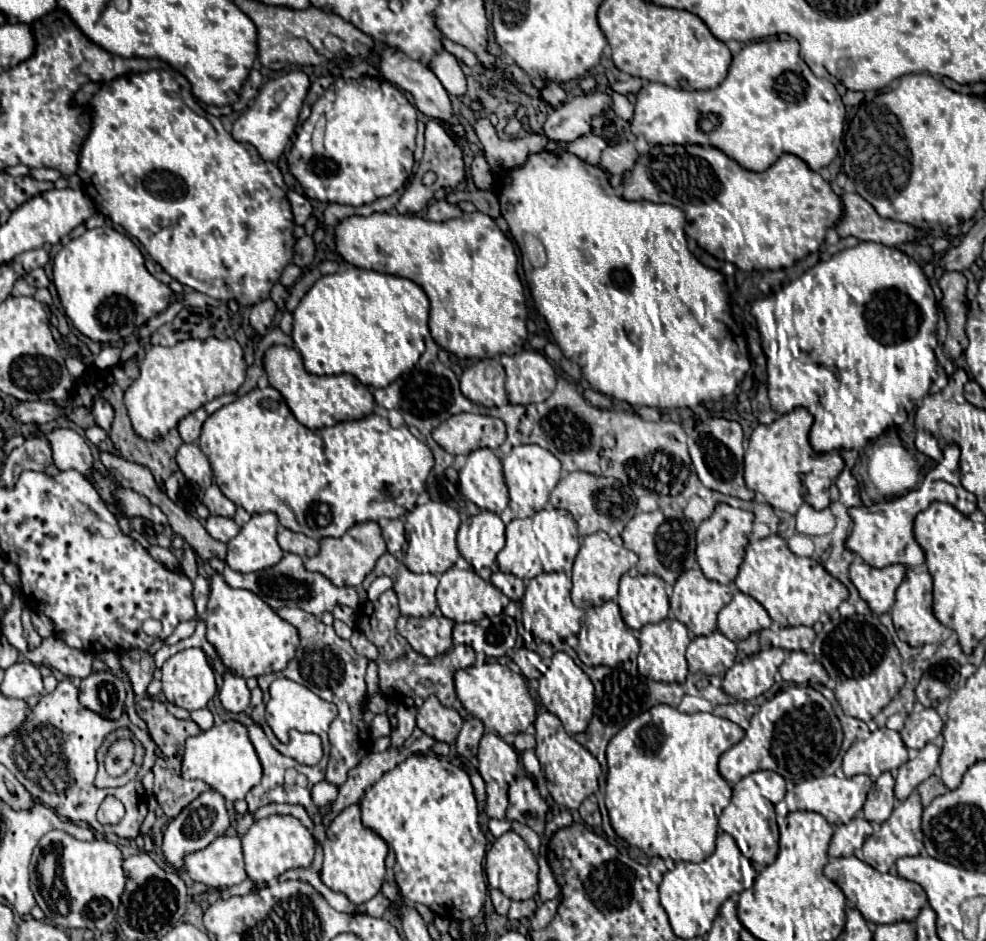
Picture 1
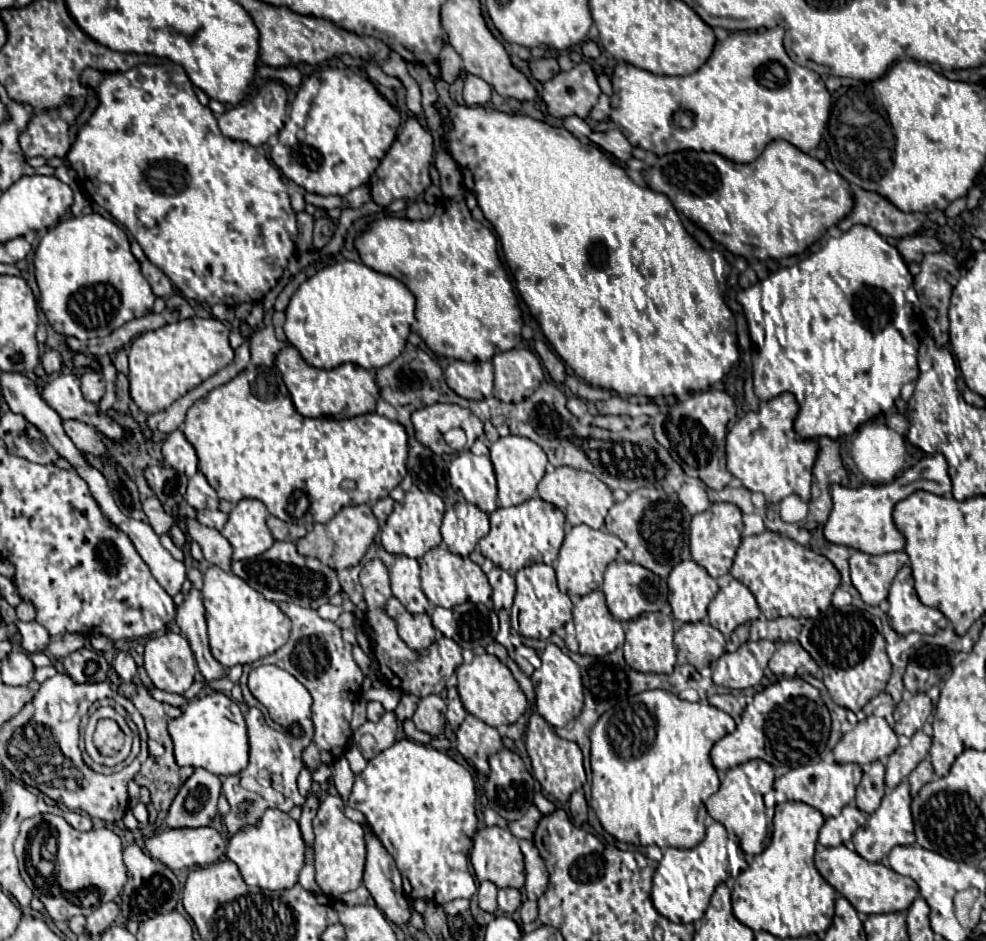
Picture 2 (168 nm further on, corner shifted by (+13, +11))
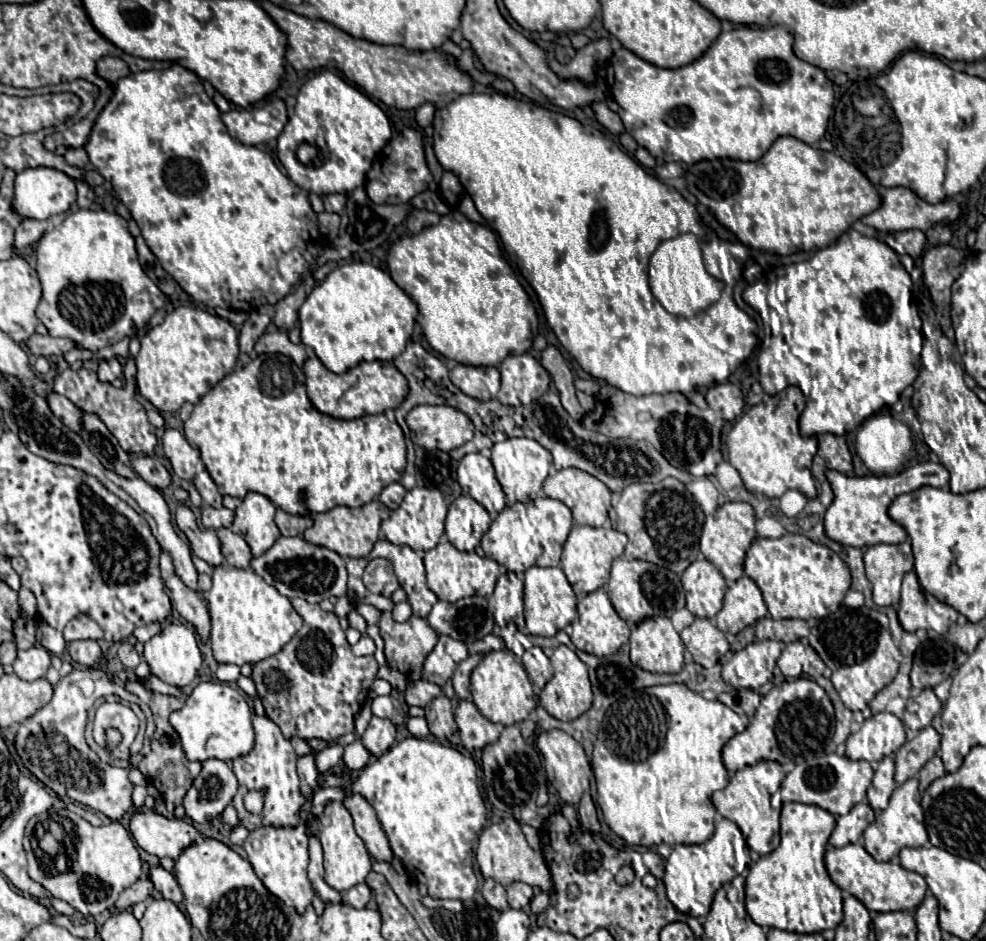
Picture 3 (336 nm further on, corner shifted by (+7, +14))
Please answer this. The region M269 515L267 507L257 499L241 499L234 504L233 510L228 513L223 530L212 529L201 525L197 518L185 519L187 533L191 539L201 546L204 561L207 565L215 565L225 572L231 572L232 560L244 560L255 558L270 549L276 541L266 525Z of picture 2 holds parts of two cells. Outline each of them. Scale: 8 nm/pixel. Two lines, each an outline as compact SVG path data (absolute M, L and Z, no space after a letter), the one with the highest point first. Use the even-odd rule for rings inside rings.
M241 499L228 513L221 535L233 548L232 560L255 558L276 541L266 525L267 507L257 499Z
M186 518L185 522L187 533L201 546L205 563L220 567L225 572L231 572L233 548L221 535L220 530L201 525L197 518Z

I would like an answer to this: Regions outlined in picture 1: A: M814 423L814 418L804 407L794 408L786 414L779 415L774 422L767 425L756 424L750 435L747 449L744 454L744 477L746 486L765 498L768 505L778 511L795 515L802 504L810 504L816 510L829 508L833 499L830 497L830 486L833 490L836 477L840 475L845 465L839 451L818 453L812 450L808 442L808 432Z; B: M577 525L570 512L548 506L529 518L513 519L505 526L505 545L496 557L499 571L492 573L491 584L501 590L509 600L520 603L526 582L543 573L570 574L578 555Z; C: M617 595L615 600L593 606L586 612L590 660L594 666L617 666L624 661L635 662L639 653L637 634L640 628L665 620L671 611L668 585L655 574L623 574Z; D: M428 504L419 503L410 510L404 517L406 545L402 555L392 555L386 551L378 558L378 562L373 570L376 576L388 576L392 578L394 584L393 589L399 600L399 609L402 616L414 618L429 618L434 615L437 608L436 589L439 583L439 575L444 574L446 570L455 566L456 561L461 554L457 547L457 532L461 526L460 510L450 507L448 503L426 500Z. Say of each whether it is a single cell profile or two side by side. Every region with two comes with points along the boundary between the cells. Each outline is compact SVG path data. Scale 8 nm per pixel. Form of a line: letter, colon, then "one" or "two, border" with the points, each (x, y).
A: one
B: two, border (499, 571), (512, 573), (525, 582)
C: two, border (615, 600), (617, 601), (623, 621), (629, 627), (638, 630)
D: two, border (400, 556), (400, 560), (412, 571), (416, 573), (434, 573), (437, 576)

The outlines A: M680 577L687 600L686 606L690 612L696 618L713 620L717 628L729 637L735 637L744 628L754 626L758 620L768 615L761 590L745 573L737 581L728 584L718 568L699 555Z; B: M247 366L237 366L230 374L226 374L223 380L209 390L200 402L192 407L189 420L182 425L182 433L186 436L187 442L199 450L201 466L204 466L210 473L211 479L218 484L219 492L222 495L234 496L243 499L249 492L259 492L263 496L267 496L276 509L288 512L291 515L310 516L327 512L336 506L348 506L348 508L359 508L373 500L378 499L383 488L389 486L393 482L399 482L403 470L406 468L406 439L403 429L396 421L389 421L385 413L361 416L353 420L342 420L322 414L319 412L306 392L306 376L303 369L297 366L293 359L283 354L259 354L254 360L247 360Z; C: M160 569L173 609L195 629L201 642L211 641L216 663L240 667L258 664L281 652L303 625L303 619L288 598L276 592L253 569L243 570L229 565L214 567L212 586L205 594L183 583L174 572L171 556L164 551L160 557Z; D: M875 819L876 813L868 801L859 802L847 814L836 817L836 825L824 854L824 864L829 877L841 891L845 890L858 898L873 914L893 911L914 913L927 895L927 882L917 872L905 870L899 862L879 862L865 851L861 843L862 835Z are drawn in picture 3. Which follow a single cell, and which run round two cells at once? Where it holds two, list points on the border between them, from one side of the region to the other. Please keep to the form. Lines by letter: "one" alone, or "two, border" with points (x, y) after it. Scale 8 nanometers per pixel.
A: two, border (728, 584), (723, 596), (722, 606), (715, 614), (713, 620)
B: one
C: two, border (205, 594), (204, 598), (207, 603), (211, 625), (209, 630), (210, 639)
D: two, border (860, 843), (847, 843), (841, 846), (828, 845)

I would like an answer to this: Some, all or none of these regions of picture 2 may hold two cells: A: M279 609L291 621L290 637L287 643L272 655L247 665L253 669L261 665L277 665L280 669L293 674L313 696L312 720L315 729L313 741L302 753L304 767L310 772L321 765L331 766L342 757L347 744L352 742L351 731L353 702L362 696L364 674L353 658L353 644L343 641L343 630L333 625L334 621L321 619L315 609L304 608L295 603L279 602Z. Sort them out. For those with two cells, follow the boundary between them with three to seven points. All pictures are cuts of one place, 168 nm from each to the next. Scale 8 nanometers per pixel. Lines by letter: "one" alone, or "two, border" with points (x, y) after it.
A: one

